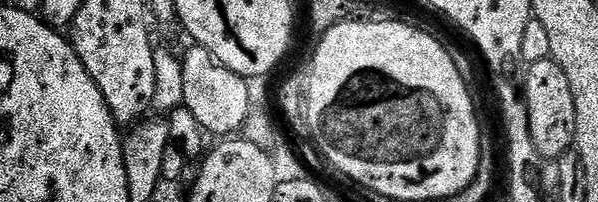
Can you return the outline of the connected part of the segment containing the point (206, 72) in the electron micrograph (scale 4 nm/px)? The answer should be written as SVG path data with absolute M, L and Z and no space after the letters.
M191 46L187 53L182 53L183 62L183 102L182 107L188 108L193 113L193 118L197 118L197 122L203 127L204 133L211 132L218 138L227 138L238 130L242 124L248 123L249 117L252 115L251 109L251 88L246 79L238 76L233 70L229 70L229 66L225 66L218 58L216 58L209 50L198 46Z

